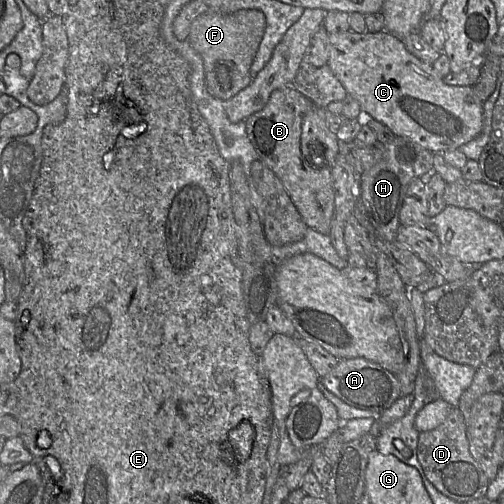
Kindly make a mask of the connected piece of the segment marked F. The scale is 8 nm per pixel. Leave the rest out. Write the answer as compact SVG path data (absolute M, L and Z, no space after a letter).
M256 9L205 13L193 20L187 41L203 60L205 86L212 97L226 102L252 82L250 68L265 28L265 15Z

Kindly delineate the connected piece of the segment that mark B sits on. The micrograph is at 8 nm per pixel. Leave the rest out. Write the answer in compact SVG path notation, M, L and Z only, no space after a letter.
M285 86L274 90L265 107L245 120L245 126L258 160L265 163L281 181L304 223L324 235L330 235L335 213L331 167L325 165L325 159L324 166L312 167L301 152L302 122L312 108L318 108L318 114L324 117L329 129L335 133L347 121L342 114L335 115L326 108L316 107L292 86Z

